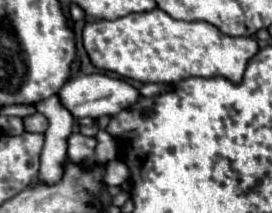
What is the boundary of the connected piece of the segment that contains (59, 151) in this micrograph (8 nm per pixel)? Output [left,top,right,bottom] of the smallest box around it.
[36,94,74,186]

